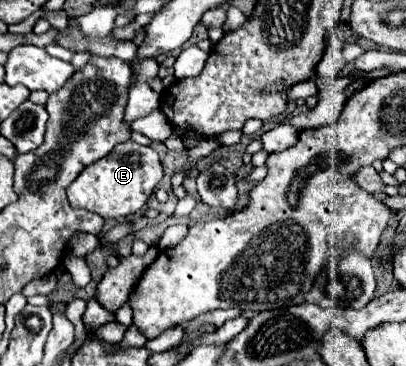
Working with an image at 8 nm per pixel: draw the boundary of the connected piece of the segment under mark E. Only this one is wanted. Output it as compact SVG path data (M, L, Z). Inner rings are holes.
M127 140L117 144L101 160L87 166L79 178L69 184L67 196L73 208L95 212L101 218L127 218L141 212L161 178L163 166L159 154L151 146L141 146L133 140Z

